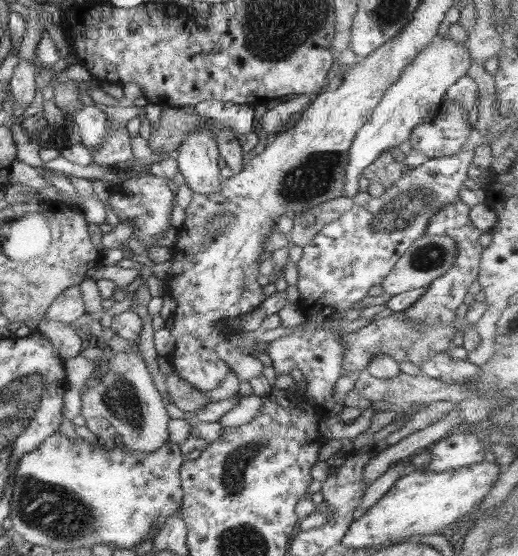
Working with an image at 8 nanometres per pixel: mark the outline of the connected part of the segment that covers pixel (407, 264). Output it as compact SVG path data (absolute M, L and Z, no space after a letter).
M424 234L400 256L393 270L382 280L384 293L395 296L411 289L426 288L450 269L456 257L456 250L456 242L449 235Z

